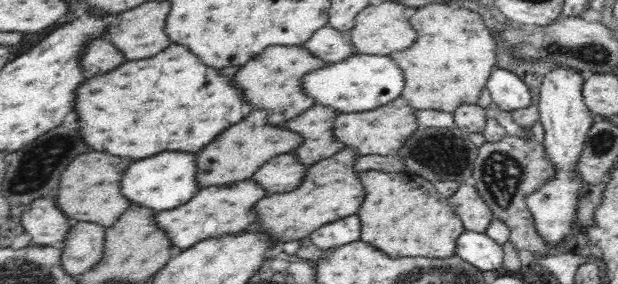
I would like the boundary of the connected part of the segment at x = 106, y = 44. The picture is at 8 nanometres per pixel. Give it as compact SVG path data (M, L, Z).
M108 39L90 41L81 60L84 70L88 72L86 78L94 78L94 74L106 74L128 61L124 53Z

